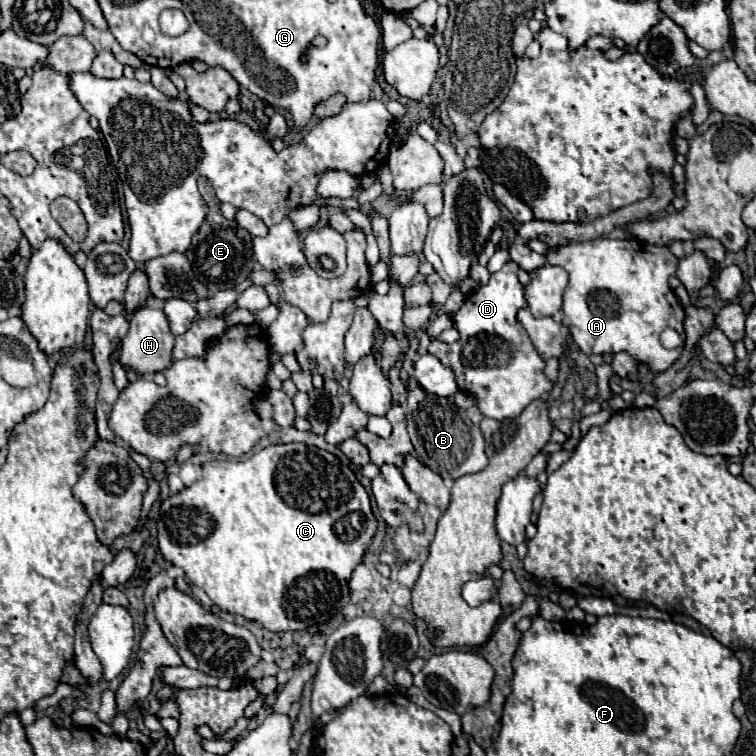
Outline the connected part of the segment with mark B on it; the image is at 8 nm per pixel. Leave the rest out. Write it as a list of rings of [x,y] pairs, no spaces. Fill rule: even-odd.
[[[407,386],[407,430],[415,448],[415,456],[437,472],[443,480],[457,480],[465,474],[481,472],[487,466],[483,436],[479,428],[463,418],[463,412],[453,406],[451,398],[429,398],[417,386]]]

